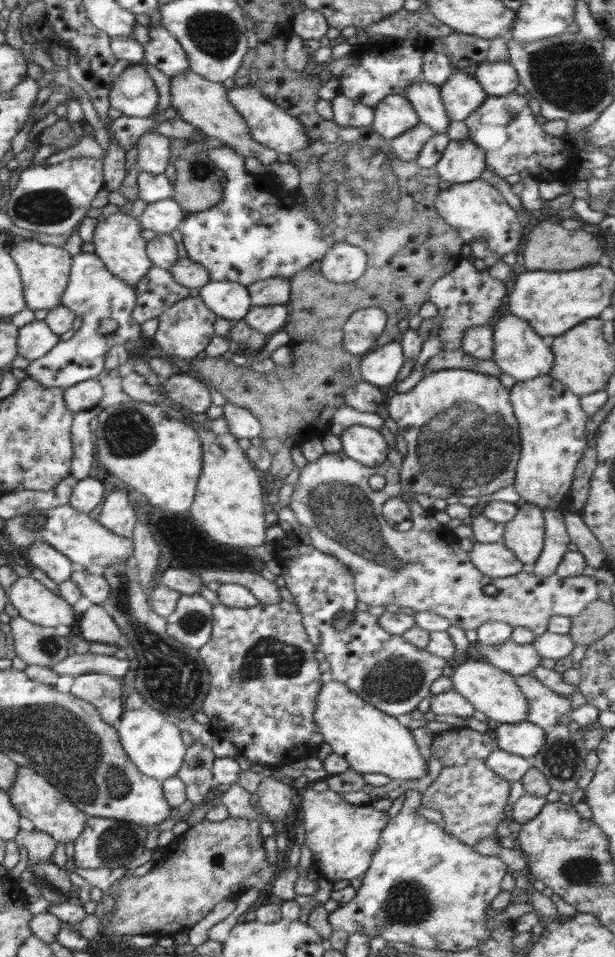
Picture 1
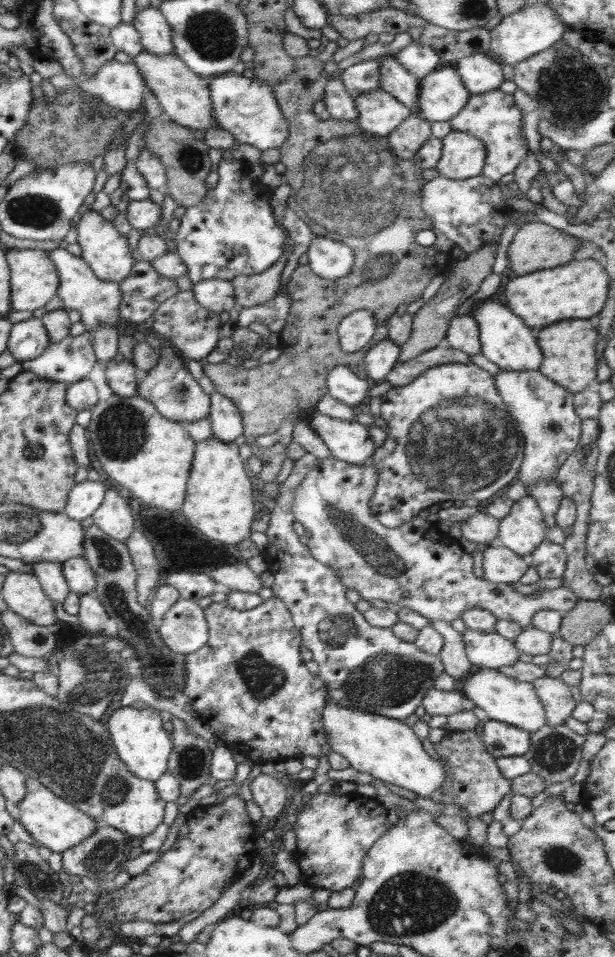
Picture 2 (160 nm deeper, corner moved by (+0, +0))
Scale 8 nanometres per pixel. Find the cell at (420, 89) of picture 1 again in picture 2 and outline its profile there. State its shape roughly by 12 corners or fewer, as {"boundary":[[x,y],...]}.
{"boundary":[[392,58],[379,64],[381,89],[418,117],[419,79]]}

